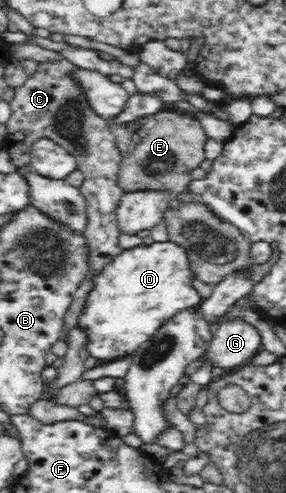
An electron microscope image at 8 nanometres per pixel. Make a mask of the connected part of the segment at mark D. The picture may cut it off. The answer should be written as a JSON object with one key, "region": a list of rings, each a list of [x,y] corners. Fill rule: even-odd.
{"region":[[[154,241],[151,245],[142,245],[121,250],[111,263],[103,267],[94,280],[85,306],[79,315],[77,323],[90,332],[89,355],[97,359],[111,361],[126,355],[134,354],[145,342],[154,337],[169,319],[175,318],[191,307],[198,307],[203,303],[203,297],[193,287],[195,281],[194,268],[191,267],[189,249],[180,243],[168,241]]]}

